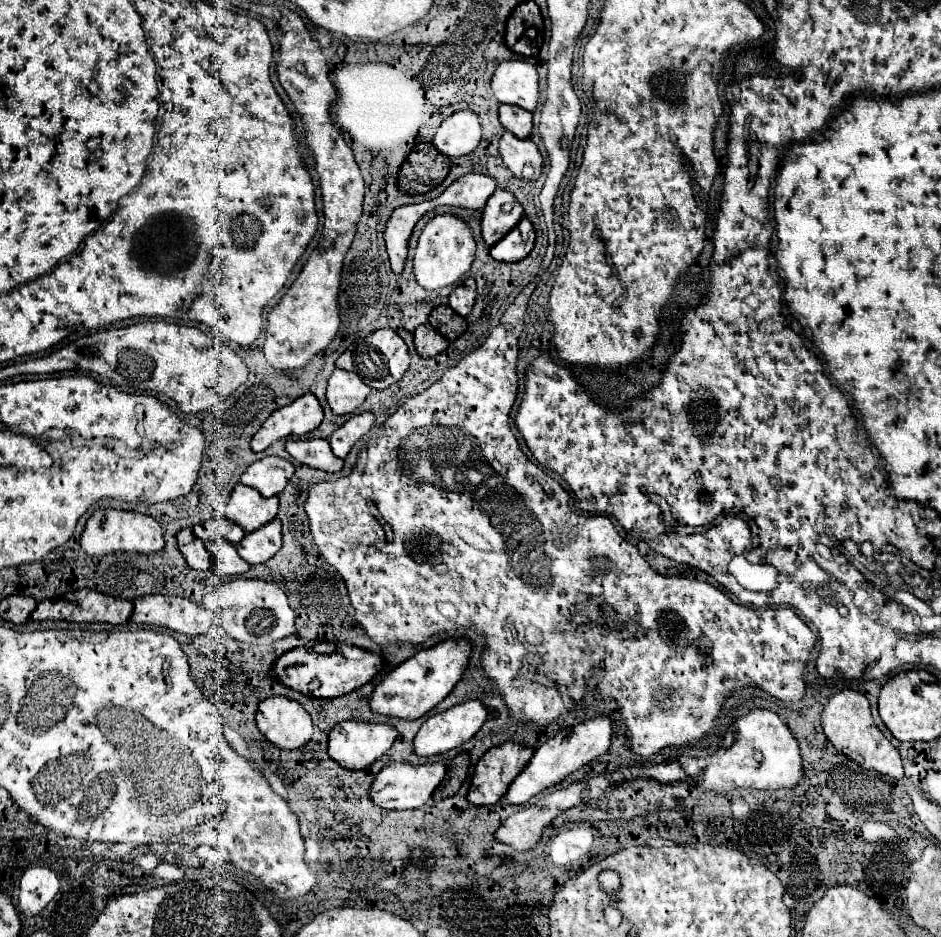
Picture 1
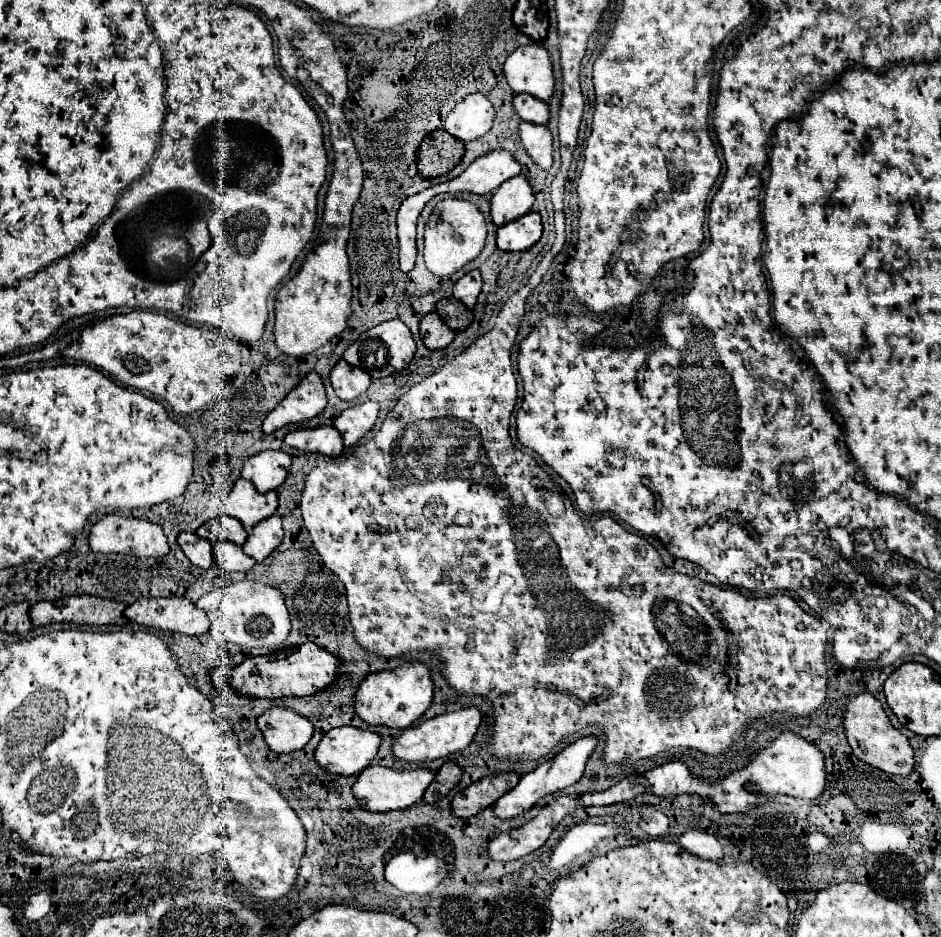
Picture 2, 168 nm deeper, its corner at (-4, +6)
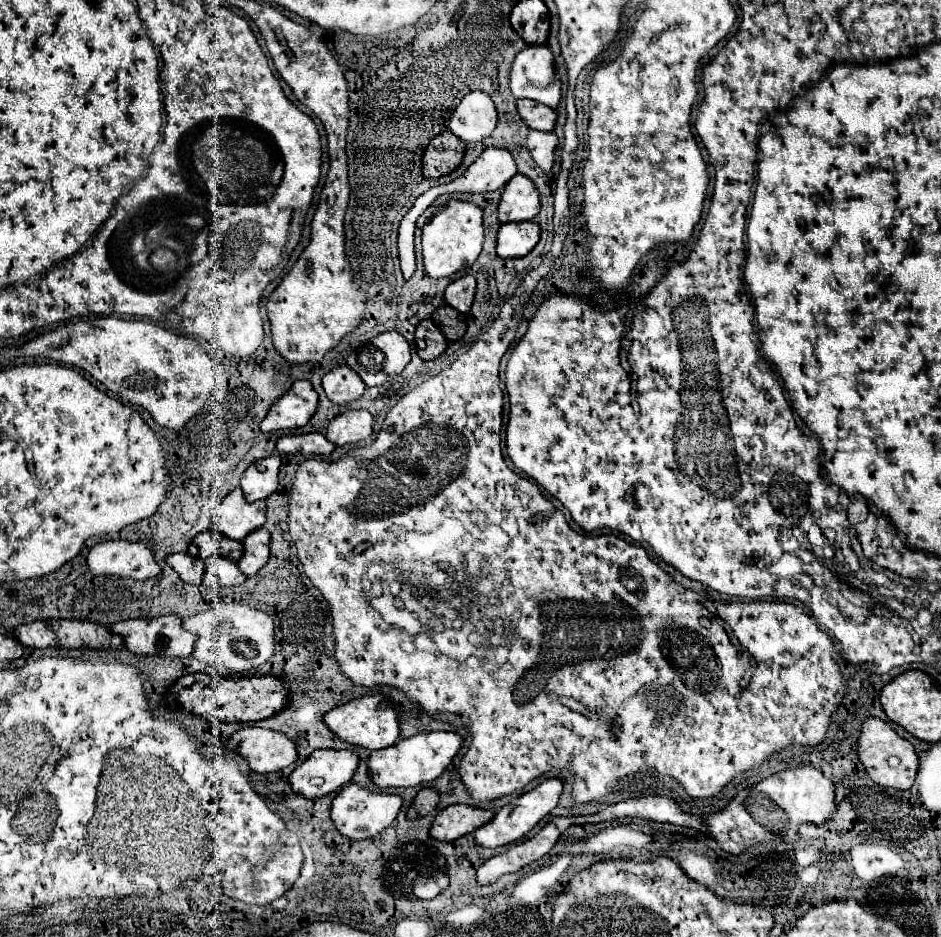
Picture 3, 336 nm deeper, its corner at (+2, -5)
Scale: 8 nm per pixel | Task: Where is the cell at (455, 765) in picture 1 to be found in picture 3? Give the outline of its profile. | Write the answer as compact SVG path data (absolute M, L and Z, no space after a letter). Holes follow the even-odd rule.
M423 787L407 809L407 819L417 819L429 815L439 803L439 791L435 787Z

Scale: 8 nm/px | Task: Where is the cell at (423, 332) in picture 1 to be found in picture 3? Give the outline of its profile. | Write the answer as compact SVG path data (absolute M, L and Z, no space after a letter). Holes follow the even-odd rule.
M425 319L417 325L415 345L417 345L417 355L429 361L439 357L447 349L447 339L443 337L443 333L437 329L437 325L431 319Z

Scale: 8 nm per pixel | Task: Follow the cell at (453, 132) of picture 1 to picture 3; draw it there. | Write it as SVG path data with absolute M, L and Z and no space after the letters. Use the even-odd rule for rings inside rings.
M473 91L467 93L455 107L449 121L449 131L465 143L479 143L493 133L495 125L497 113L493 101L485 93Z

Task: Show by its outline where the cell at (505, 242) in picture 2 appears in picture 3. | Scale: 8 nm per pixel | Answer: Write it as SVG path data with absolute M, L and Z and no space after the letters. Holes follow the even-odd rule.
M505 223L497 233L497 255L501 259L525 257L539 241L539 225L527 223Z

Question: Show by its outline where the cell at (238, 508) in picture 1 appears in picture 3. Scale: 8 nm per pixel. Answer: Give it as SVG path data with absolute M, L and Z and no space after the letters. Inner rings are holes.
M237 487L213 509L211 525L229 539L243 541L249 533L265 523L265 511L265 501L249 503L243 491Z

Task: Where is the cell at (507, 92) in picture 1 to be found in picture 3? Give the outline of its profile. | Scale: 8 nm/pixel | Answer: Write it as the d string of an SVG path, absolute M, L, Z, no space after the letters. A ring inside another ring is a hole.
M529 45L513 61L511 93L555 109L561 101L561 81L555 77L553 55L547 45Z

